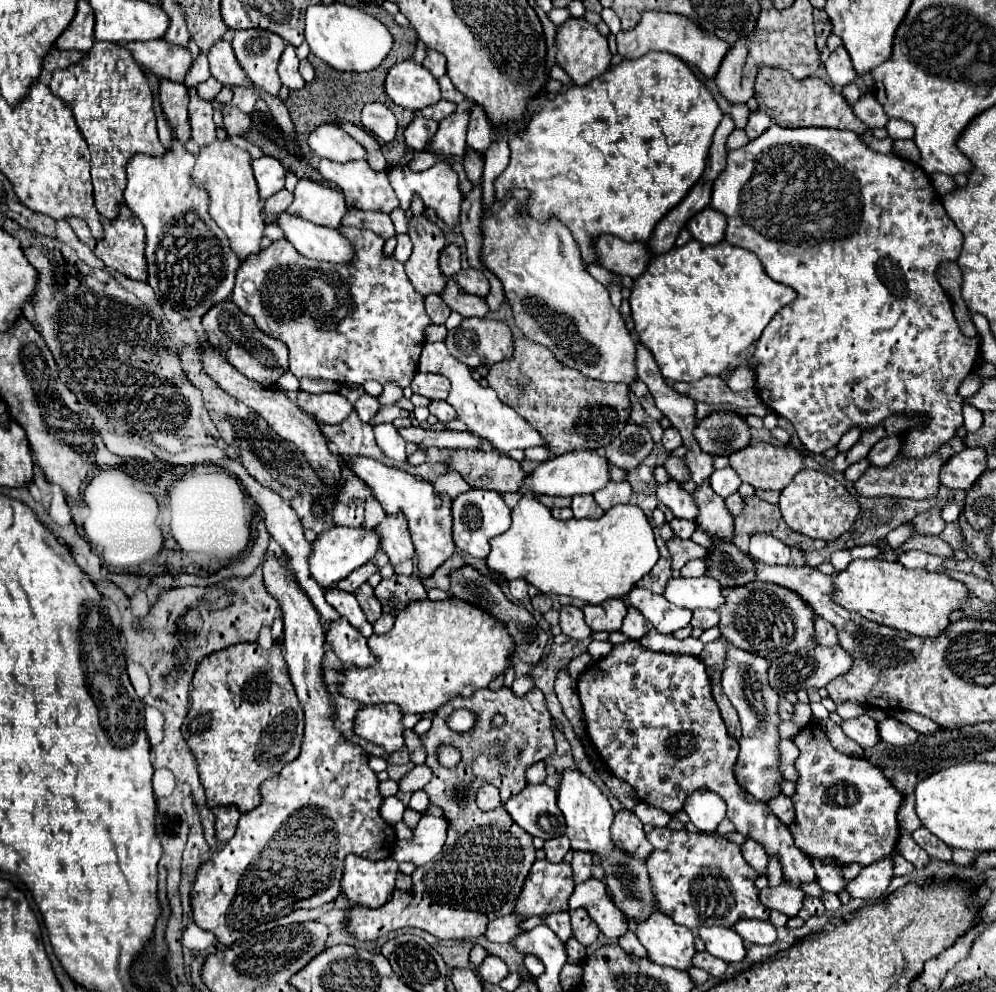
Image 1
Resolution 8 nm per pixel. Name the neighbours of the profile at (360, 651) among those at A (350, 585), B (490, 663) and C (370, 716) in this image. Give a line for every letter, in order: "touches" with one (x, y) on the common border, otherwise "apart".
A: apart
B: touches (371, 653)
C: apart

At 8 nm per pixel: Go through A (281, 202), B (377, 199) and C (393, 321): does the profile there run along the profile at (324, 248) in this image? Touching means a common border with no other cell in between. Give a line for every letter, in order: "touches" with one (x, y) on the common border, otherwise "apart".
A: touches (278, 213)
B: apart
C: touches (320, 259)

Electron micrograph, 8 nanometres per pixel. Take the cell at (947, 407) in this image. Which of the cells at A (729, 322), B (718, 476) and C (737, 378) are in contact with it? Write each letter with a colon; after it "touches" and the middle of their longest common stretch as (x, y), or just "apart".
A: touches (767, 273)
B: apart
C: touches (753, 373)

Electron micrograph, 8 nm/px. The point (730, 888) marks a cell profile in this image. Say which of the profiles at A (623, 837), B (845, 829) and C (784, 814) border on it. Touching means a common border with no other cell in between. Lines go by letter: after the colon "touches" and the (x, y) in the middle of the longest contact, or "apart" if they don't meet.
A: touches (649, 843)
B: apart
C: apart

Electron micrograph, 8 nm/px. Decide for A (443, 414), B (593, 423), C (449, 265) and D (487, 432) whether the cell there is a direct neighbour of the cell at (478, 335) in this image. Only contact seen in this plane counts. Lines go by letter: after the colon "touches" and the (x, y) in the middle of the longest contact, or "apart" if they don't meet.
A: apart
B: touches (506, 357)
C: apart
D: touches (455, 357)

